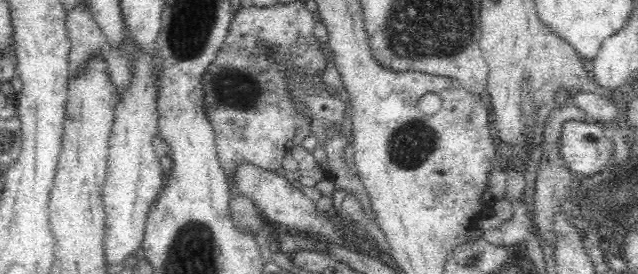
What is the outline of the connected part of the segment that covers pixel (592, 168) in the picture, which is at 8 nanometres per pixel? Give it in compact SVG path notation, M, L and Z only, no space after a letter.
M567 120L562 125L559 154L571 172L592 176L610 165L613 139L608 127L599 123Z

